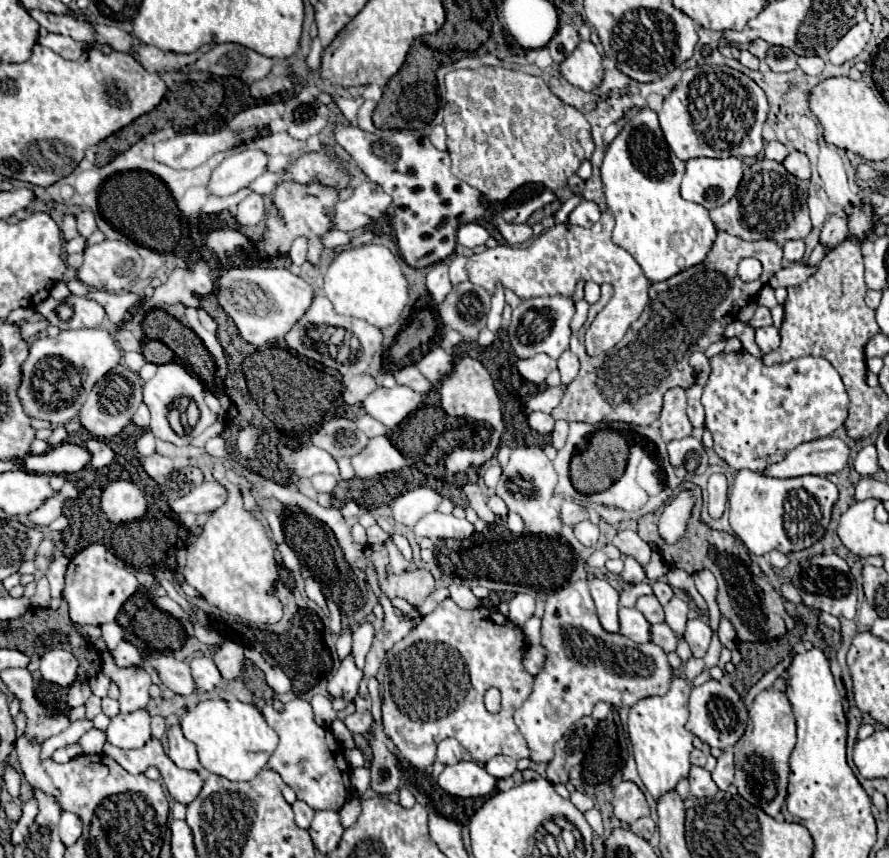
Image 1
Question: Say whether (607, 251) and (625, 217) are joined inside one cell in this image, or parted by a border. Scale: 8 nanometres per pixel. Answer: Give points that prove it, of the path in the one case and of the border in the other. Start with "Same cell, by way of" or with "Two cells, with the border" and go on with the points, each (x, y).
Two cells, with the border (607, 210), (612, 212), (615, 219), (612, 241), (634, 257), (642, 268), (644, 275), (651, 282)

